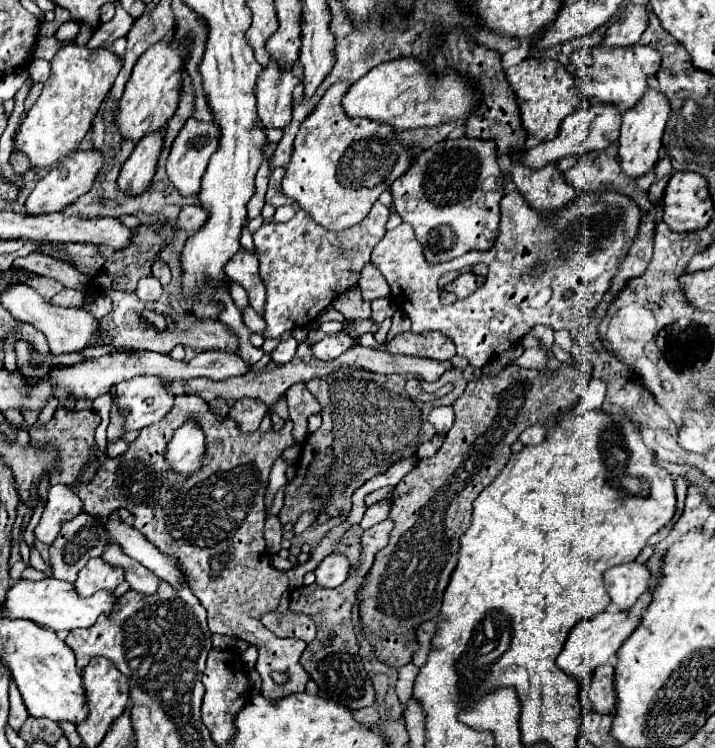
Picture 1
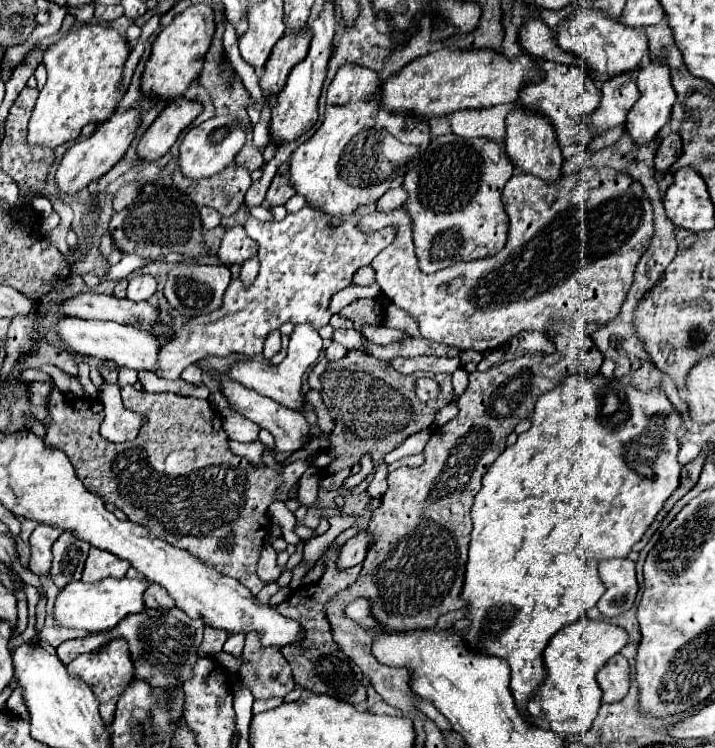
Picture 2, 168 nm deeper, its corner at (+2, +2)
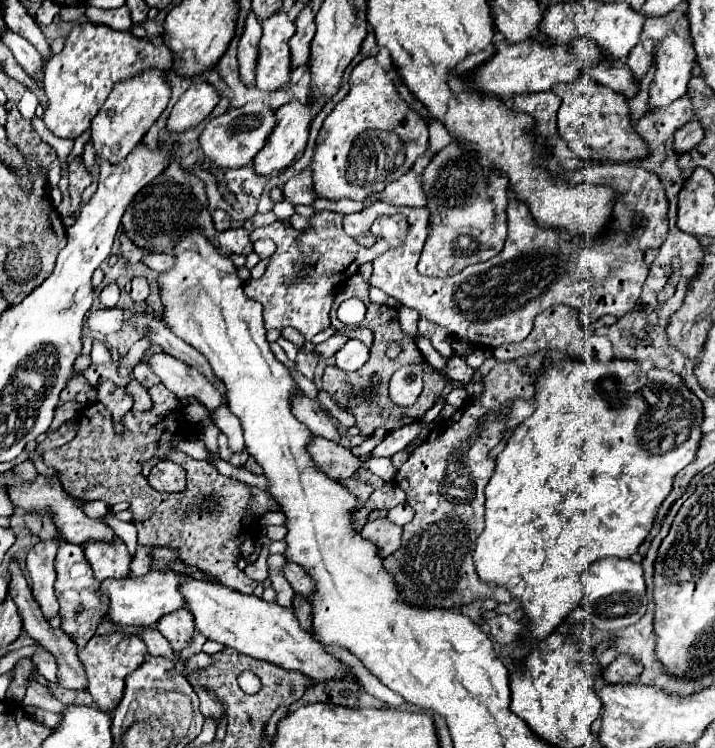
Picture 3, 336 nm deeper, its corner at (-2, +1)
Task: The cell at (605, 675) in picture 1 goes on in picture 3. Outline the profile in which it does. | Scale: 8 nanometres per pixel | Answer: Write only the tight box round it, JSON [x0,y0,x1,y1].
[602,654,642,684]

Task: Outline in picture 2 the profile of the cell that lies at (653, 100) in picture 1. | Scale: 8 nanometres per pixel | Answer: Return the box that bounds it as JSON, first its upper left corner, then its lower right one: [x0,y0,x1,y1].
[624,61,676,145]

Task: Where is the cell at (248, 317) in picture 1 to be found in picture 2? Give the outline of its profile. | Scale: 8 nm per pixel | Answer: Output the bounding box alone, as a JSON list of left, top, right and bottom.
[240,257,258,285]

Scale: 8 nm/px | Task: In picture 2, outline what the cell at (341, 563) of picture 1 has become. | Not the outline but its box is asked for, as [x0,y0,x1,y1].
[338,533,368,571]

